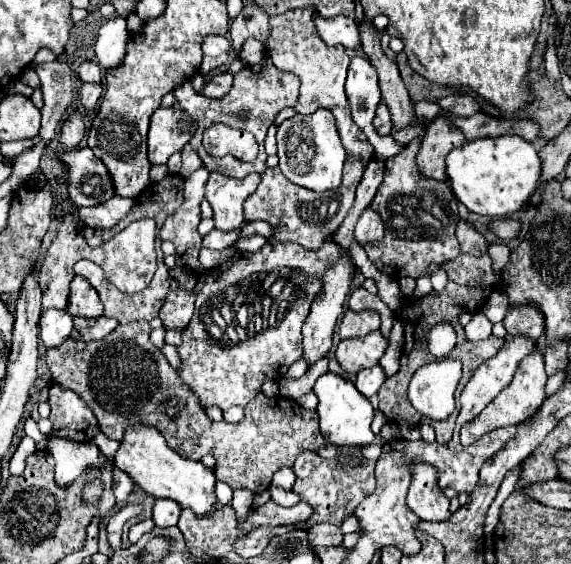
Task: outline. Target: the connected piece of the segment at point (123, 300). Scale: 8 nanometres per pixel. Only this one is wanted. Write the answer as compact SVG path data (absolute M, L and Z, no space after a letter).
M161 250L157 254L157 264L159 264L159 268L157 268L151 284L145 290L137 292L137 294L123 294L123 292L119 292L105 278L103 270L97 264L93 264L93 262L79 262L79 264L75 264L75 274L87 278L91 282L91 286L97 290L99 300L103 304L103 316L115 318L119 324L129 324L133 320L147 320L147 322L151 322L159 314L159 310L161 310L161 306L163 306L163 302L167 298L167 290L169 290L169 282L167 282L169 280L169 270L167 270L167 266L163 266L163 254L161 254Z

